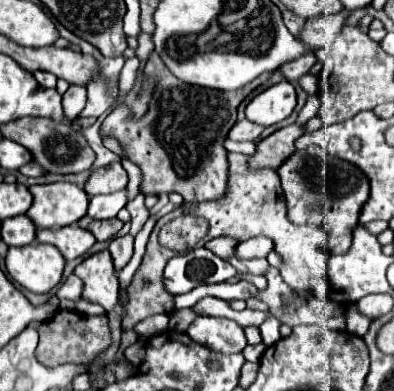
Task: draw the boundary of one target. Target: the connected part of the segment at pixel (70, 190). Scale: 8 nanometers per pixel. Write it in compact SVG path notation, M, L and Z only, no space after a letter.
M70 182L30 186L34 202L26 212L38 228L64 228L88 212L88 194Z

